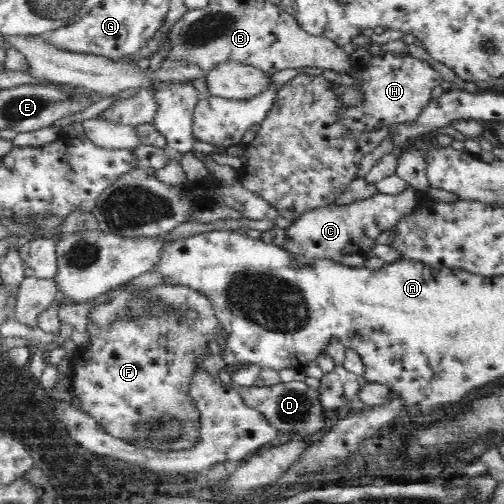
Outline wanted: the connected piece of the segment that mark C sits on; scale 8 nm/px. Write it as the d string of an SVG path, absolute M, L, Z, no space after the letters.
M406 185L400 194L376 193L373 197L348 206L336 206L332 203L314 208L292 221L288 227L288 240L281 246L289 250L301 263L310 263L320 257L340 263L348 254L357 254L368 259L373 256L371 248L376 244L375 238L390 229L399 218L413 209L415 203L418 202L416 192L417 190L412 185Z

